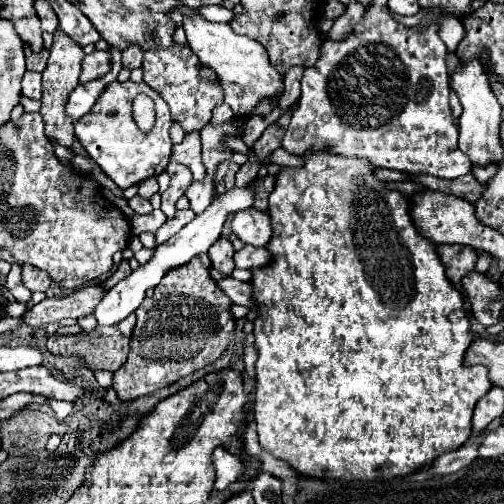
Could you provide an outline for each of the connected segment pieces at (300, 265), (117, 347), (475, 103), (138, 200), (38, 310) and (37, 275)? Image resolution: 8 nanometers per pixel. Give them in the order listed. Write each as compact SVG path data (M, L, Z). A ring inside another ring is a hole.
M309 152L305 156L305 166L303 168L281 168L279 176L277 176L277 184L275 190L269 196L269 216L271 216L271 224L273 224L273 236L267 244L267 250L271 252L273 260L269 266L265 268L255 268L253 270L253 298L257 300L257 318L255 318L255 344L259 348L259 360L257 360L257 376L255 376L255 402L253 402L253 412L255 412L255 422L257 422L257 434L259 434L259 444L263 450L267 450L269 454L273 454L275 458L287 462L295 472L299 472L301 476L309 476L309 478L331 478L331 480L359 480L359 482L385 482L385 480L393 480L393 478L405 478L417 470L421 470L423 466L433 464L435 458L439 458L445 452L457 450L461 448L469 436L473 434L471 430L471 416L473 416L473 408L475 404L491 390L491 382L487 378L487 368L485 366L463 366L463 358L465 358L465 350L469 348L469 344L473 342L473 336L469 332L469 318L467 312L463 308L463 296L461 292L457 292L453 288L453 284L445 278L445 268L435 252L433 242L429 242L427 238L423 238L417 228L411 222L409 216L409 202L403 194L395 192L395 190L387 190L385 182L379 182L373 176L373 166L367 160L357 160L357 158L343 158L343 156L333 156L329 152Z
M135 314L127 316L123 322L119 322L115 326L97 326L91 332L81 332L81 334L73 334L73 336L71 334L53 334L47 340L47 350L57 356L81 356L81 358L85 358L87 368L91 368L93 372L97 372L97 370L115 372L127 360L129 336L133 332L133 326L135 326Z
M477 58L469 62L461 62L451 72L451 88L455 90L463 106L463 114L459 118L459 148L471 158L473 164L499 162L499 158L503 156L501 140L497 138L499 124L501 124L501 104L491 92L491 84L483 64Z
M133 196L127 204L129 204L129 208L131 208L133 212L137 212L137 214L151 214L151 212L153 212L151 202L145 200L145 198L141 198L141 196Z
M85 286L67 298L45 298L25 314L25 324L33 328L59 322L63 318L81 318L93 314L93 308L101 302L105 290L101 286Z
M23 268L23 284L31 292L35 292L35 290L43 290L45 292L49 288L51 280L49 280L49 276L45 276L45 272L37 272L35 268Z

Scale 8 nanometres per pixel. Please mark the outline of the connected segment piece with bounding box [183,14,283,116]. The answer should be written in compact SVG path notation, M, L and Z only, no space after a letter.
M199 14L183 18L183 28L187 44L201 64L209 66L219 76L225 90L225 104L233 108L235 116L247 116L247 112L253 112L261 100L273 100L283 94L283 76L269 64L267 52L257 40L235 34L229 24L207 22Z

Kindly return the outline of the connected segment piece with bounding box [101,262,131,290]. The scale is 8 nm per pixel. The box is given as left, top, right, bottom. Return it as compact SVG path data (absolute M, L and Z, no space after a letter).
M121 262L121 266L113 272L113 275L111 275L107 280L101 283L103 288L106 290L111 289L119 280L123 280L123 278L127 278L131 274L131 266L127 264L127 262Z

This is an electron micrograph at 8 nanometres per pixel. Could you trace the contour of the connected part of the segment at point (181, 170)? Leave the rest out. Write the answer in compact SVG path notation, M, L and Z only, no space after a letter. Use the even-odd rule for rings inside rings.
M171 162L167 166L167 174L171 176L171 184L161 194L161 198L165 202L165 204L161 204L161 210L167 214L167 218L173 218L175 216L175 202L185 194L187 186L193 182L193 178L191 178L191 170L179 162Z

